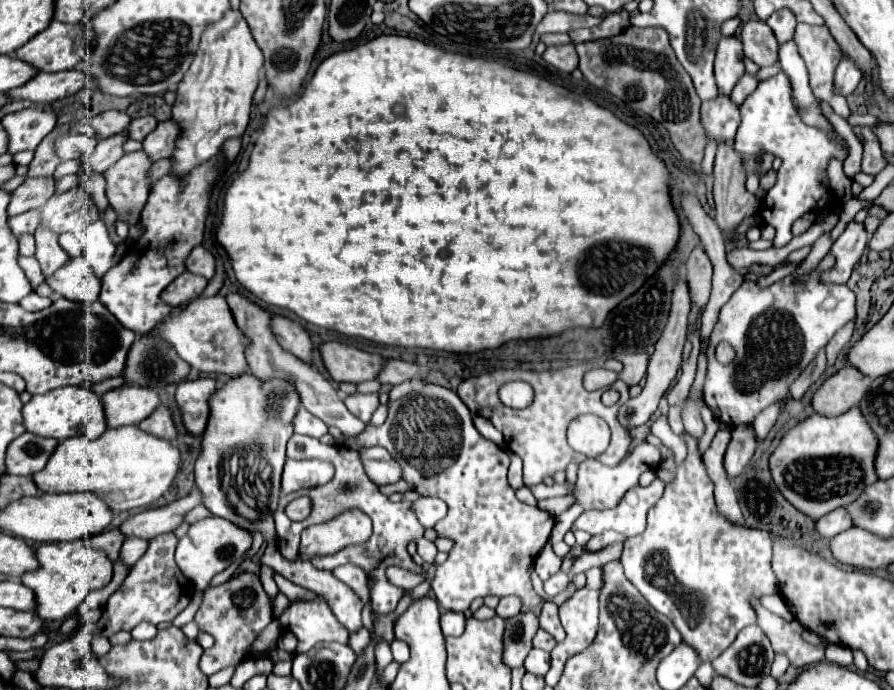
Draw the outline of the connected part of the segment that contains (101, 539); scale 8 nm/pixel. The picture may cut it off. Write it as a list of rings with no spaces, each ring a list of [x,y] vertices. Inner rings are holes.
[[[114,528],[114,530],[106,530],[102,534],[96,534],[96,536],[88,538],[88,542],[90,542],[92,548],[102,550],[110,560],[116,560],[118,558],[118,550],[120,550],[120,546],[124,542],[124,536],[120,534],[118,528]]]

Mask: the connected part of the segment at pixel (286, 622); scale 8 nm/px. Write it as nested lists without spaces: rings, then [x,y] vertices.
[[[322,596],[290,602],[280,616],[280,624],[298,638],[296,652],[308,652],[320,642],[348,644],[348,632],[336,622]]]

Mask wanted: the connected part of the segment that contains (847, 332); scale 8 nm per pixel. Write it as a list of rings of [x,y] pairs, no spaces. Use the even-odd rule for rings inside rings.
[[[846,324],[844,328],[840,328],[840,332],[836,332],[836,336],[828,342],[826,346],[826,358],[828,358],[828,366],[832,366],[840,354],[840,350],[850,342],[850,336],[852,336],[852,328],[854,324]]]

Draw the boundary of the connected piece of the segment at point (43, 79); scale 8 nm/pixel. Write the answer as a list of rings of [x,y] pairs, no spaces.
[[[74,68],[66,72],[56,72],[56,74],[40,72],[40,76],[36,74],[28,84],[16,90],[10,90],[8,94],[16,100],[54,104],[56,100],[78,94],[88,80],[90,80],[90,74],[84,68]]]

